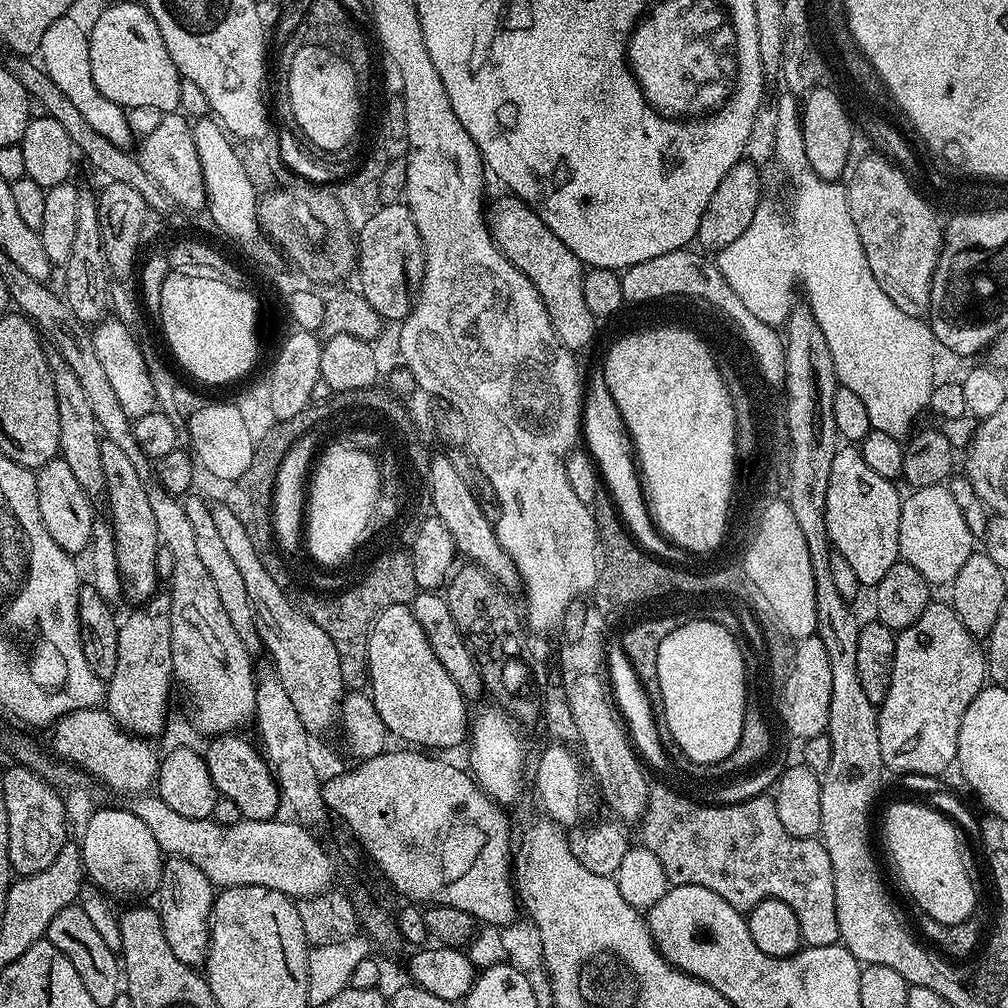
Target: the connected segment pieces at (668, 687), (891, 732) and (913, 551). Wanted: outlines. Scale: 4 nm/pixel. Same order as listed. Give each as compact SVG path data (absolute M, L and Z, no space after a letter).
M696 624L681 626L680 632L675 632L671 638L664 640L664 648L658 648L658 686L662 694L660 707L666 710L666 723L670 726L670 734L674 734L674 742L678 742L684 758L701 766L711 766L722 762L728 755L734 752L742 736L744 708L747 706L747 680L742 678L742 662L745 660L745 653L740 652L741 641L736 640L730 633L720 632L720 627L713 624Z
M929 603L926 610L922 610L922 618L914 622L908 628L899 629L896 638L896 649L894 650L894 666L892 667L892 677L890 678L890 690L886 690L886 698L878 706L876 721L878 722L878 746L882 748L882 762L885 769L891 772L913 772L916 776L940 776L949 767L956 763L956 751L958 750L958 730L962 726L962 714L974 702L974 698L986 684L986 652L981 641L962 626L962 618L953 610L951 603L936 604Z
M935 484L925 488L909 491L903 497L900 506L900 521L898 522L898 546L900 547L900 560L905 564L914 566L922 578L926 578L929 585L951 585L952 579L962 570L966 558L970 558L974 551L974 537L970 526L966 526L966 518L962 518L962 510L958 510L958 502L954 502L954 494L944 484Z

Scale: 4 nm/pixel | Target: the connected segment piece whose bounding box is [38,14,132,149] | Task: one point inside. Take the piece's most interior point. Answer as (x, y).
(64, 53)

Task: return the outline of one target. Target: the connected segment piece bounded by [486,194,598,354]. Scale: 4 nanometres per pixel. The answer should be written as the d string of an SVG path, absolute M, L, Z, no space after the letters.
M503 195L498 197L493 204L491 201L486 208L488 229L492 231L494 242L500 247L500 253L514 267L522 270L522 274L526 274L526 278L530 278L530 282L534 282L534 286L550 314L552 325L562 342L562 346L566 346L569 352L573 354L579 353L579 348L586 347L595 338L596 327L598 327L597 318L594 314L590 314L589 308L586 307L586 298L582 294L582 282L586 271L585 265L553 234L550 226L546 226L546 222L542 222L542 218L538 218L538 214L531 206L525 204L517 196Z

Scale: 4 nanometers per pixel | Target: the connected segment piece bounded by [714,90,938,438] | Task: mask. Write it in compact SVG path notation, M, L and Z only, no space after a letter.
M784 90L781 93L776 100L776 117L772 120L772 152L776 155L777 166L784 171L792 187L788 192L788 205L783 208L765 199L758 206L750 226L742 230L742 238L735 239L730 242L730 246L723 248L714 263L734 294L742 298L742 306L746 306L746 310L750 310L755 317L775 326L783 325L794 311L792 280L800 280L808 295L807 311L814 314L818 326L822 326L822 334L826 334L826 346L830 346L830 358L834 358L837 381L862 398L866 414L870 414L872 430L907 437L913 431L912 423L919 418L920 411L928 408L930 394L938 383L936 336L931 324L919 316L906 314L906 310L898 310L898 306L886 298L886 290L878 286L878 278L874 278L870 262L866 262L866 250L862 250L858 226L854 226L854 218L850 218L847 187L835 180L823 180L814 174L806 158L801 105L791 92Z

